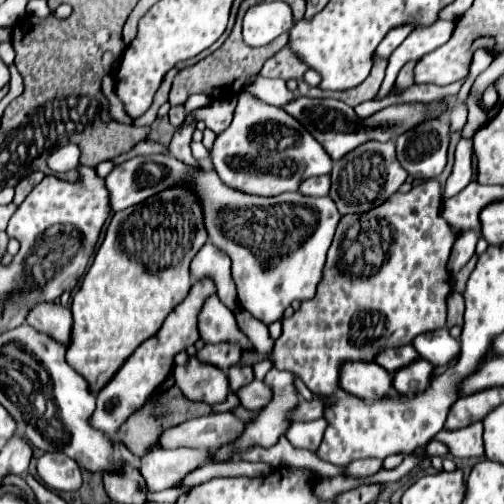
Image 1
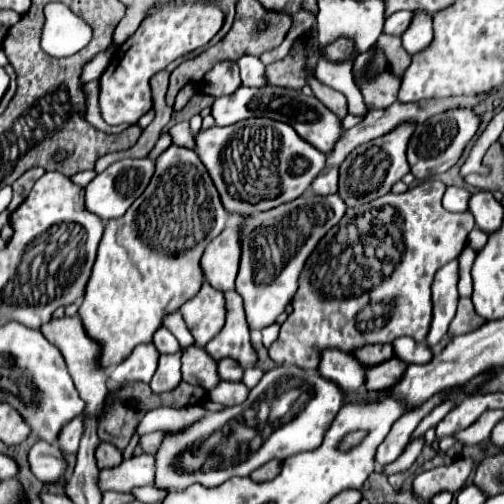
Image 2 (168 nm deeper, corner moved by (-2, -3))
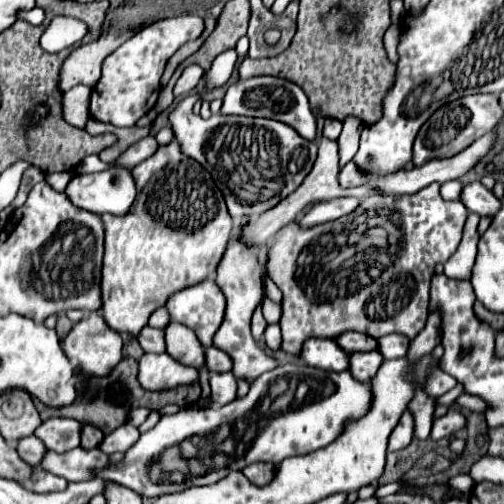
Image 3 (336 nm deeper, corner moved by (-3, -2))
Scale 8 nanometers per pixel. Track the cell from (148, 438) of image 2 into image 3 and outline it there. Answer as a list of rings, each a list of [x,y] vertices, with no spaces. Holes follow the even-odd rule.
[[[126,423],[126,425],[118,427],[116,431],[112,431],[110,435],[106,435],[104,445],[100,445],[100,449],[102,449],[104,453],[108,453],[108,455],[112,455],[112,453],[116,453],[116,451],[126,453],[138,439],[140,439],[140,431],[138,431],[134,425]]]

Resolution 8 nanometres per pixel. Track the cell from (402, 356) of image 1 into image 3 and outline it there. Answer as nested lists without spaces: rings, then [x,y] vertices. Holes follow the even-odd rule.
[[[342,333],[336,343],[346,351],[346,353],[366,353],[366,351],[378,351],[378,341],[362,335],[362,333]]]

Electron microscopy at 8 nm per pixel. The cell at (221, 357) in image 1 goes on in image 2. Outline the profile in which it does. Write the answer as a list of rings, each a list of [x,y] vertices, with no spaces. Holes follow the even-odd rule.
[[[237,290],[223,292],[227,320],[223,330],[205,346],[207,354],[213,360],[221,360],[225,356],[237,360],[243,368],[249,368],[257,362],[257,352],[249,342],[249,326],[245,320],[243,298],[239,298]]]

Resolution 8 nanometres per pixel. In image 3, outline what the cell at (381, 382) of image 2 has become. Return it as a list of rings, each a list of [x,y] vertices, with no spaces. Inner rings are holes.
[[[378,351],[350,355],[350,373],[352,373],[352,377],[356,377],[356,381],[370,383],[376,377],[380,365],[382,365],[382,359],[384,357]]]

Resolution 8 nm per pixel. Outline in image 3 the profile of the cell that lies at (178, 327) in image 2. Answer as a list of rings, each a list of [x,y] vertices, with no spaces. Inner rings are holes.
[[[164,307],[156,309],[156,311],[150,315],[150,321],[148,321],[150,327],[158,327],[158,329],[166,329],[168,323],[170,323],[170,313],[168,313],[168,309],[164,309]]]

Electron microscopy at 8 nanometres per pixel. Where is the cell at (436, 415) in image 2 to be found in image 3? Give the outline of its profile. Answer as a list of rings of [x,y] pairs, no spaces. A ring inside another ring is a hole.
[[[462,393],[462,395],[456,399],[456,405],[466,407],[466,409],[470,409],[470,411],[486,411],[486,403],[484,403],[480,397],[474,397],[474,395],[468,395],[468,393]]]

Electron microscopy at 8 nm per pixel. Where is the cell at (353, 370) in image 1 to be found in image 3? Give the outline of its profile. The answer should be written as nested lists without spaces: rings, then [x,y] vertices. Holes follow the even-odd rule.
[[[320,339],[306,341],[302,359],[310,367],[336,371],[336,373],[348,371],[348,365],[350,365],[350,355],[344,353],[344,349],[340,349],[336,341],[320,341]]]

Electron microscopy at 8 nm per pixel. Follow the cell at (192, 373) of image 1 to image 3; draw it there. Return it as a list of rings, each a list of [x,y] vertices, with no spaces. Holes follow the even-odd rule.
[[[172,321],[166,327],[166,351],[182,365],[188,365],[194,369],[200,369],[206,365],[204,347],[200,345],[200,341],[196,341],[196,335],[192,333],[192,329],[180,323]]]

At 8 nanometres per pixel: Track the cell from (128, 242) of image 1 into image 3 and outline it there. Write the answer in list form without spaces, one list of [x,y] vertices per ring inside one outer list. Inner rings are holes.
[[[172,141],[172,143],[168,143],[168,145],[158,147],[158,151],[156,151],[150,159],[142,161],[140,165],[136,165],[136,167],[132,169],[132,173],[134,173],[136,183],[138,183],[138,185],[136,185],[136,187],[138,187],[138,195],[136,195],[136,201],[132,203],[130,211],[128,211],[126,215],[122,215],[122,217],[102,215],[104,229],[106,229],[106,243],[104,243],[102,283],[100,283],[100,291],[102,291],[102,309],[100,309],[100,311],[102,311],[102,317],[104,317],[104,321],[106,321],[108,327],[112,327],[112,329],[118,331],[118,333],[126,333],[126,335],[132,335],[134,339],[138,339],[140,331],[148,325],[148,317],[150,317],[158,307],[164,307],[166,301],[168,301],[168,297],[172,297],[174,293],[178,293],[178,291],[182,291],[182,289],[186,289],[186,287],[190,287],[190,285],[196,285],[196,283],[204,281],[210,273],[216,271],[216,267],[218,267],[218,263],[220,263],[220,259],[222,259],[222,255],[224,255],[224,249],[226,249],[226,245],[228,245],[228,239],[230,239],[232,217],[230,217],[230,213],[228,213],[228,209],[226,209],[226,205],[224,205],[224,197],[222,197],[220,189],[214,185],[210,173],[208,173],[198,161],[186,157],[186,155],[180,151],[180,143],[178,143],[178,141]]]

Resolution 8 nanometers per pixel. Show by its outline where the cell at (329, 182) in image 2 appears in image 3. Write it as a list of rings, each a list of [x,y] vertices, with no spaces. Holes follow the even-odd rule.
[[[352,161],[348,165],[344,165],[340,169],[340,175],[338,175],[338,183],[344,189],[346,187],[358,187],[358,185],[364,185],[368,181],[370,181],[370,177],[360,177],[360,171],[356,169],[356,165]]]

